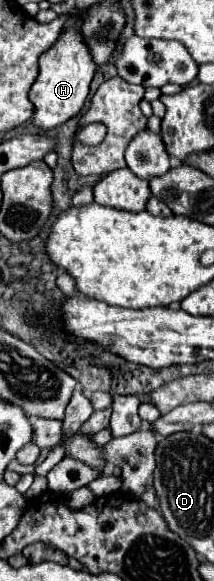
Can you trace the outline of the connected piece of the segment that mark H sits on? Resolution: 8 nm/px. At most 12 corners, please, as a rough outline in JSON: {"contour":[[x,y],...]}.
{"contour":[[70,16],[38,60],[34,124],[76,116],[98,66]]}

